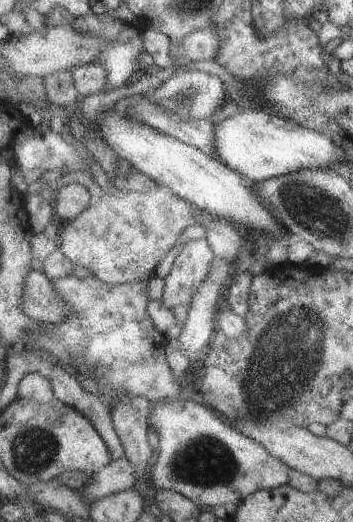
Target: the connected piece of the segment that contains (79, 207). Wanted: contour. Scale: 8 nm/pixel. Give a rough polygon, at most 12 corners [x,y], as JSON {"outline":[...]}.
{"outline":[[71,183],[53,192],[59,220],[71,221],[94,199],[89,189]]}

